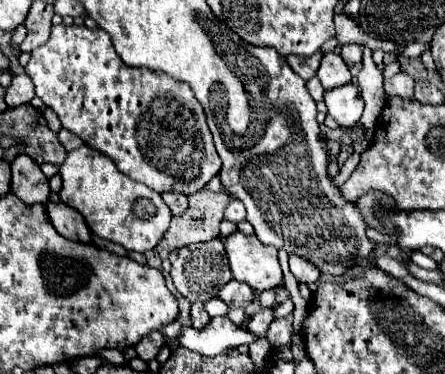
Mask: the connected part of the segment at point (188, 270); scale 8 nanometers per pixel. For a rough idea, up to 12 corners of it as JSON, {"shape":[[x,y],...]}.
{"shape":[[222,240],[170,254],[176,288],[220,290],[232,280]]}

